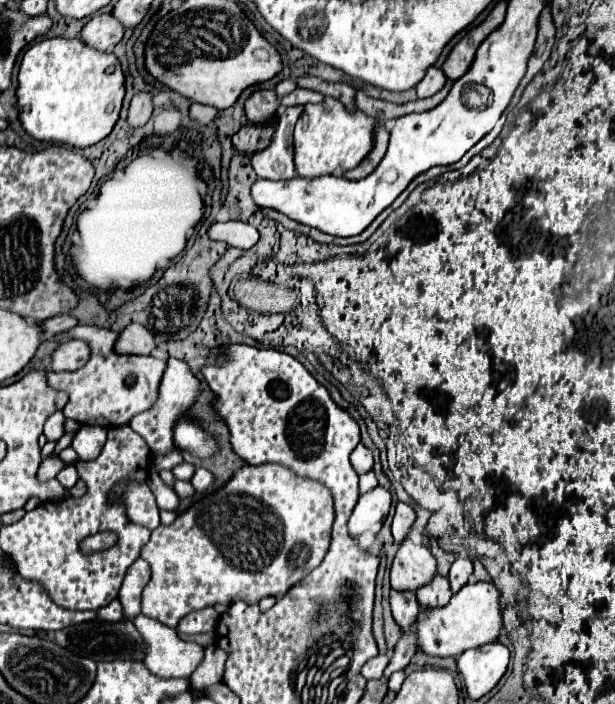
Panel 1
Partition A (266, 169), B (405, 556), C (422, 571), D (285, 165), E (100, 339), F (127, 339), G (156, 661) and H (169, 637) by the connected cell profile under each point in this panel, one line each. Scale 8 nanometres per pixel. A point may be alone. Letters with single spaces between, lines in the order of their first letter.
A D
B C
E
F
G H

